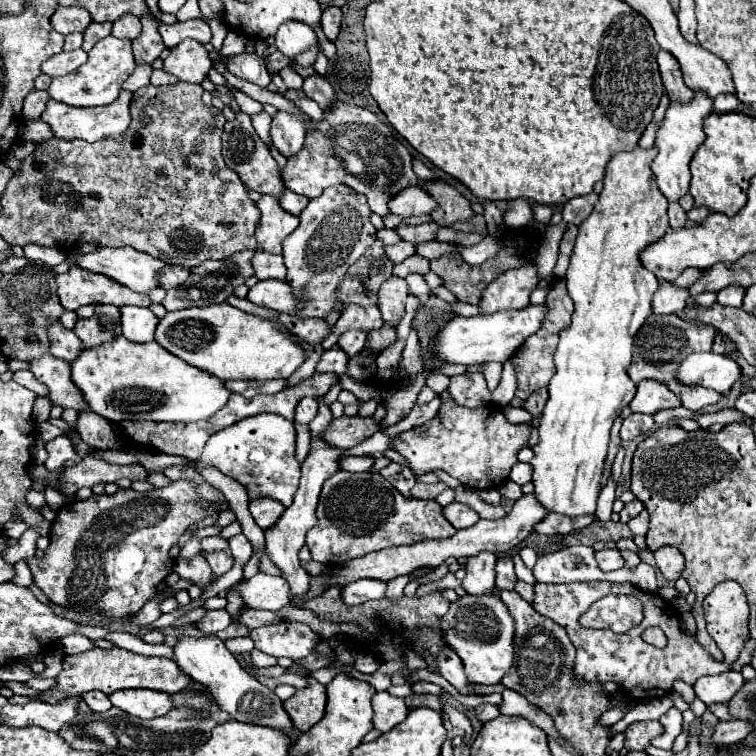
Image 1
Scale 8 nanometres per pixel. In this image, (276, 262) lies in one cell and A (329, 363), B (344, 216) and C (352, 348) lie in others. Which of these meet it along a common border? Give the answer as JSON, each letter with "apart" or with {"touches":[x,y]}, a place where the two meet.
{"A":"apart","B":{"touches":[285,266]},"C":"apart"}

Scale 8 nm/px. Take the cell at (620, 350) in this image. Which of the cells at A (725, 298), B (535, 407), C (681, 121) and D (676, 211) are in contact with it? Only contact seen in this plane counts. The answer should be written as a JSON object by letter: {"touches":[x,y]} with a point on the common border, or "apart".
{"A":"apart","B":{"touches":[546,401]},"C":{"touches":[654,176]},"D":{"touches":[668,216]}}

